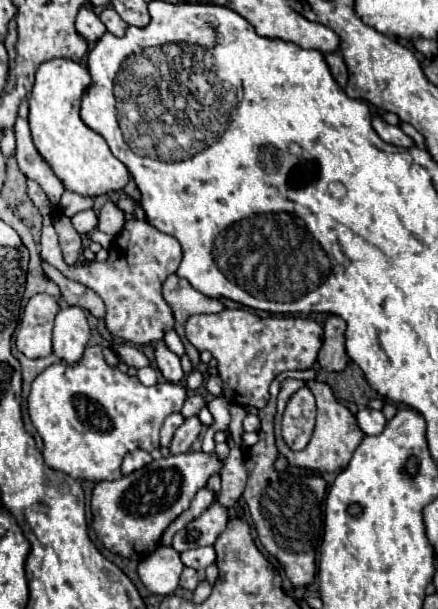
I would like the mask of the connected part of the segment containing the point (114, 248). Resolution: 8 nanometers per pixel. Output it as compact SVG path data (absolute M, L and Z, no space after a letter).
M27 180L27 194L43 216L43 232L39 242L41 260L55 266L69 280L75 280L91 288L103 298L107 306L105 324L113 338L123 338L125 342L133 342L139 346L143 344L153 346L161 342L165 332L173 330L173 324L175 324L171 308L167 306L167 302L163 302L161 284L169 274L177 270L181 262L181 244L173 236L159 232L147 220L133 218L133 220L127 220L123 230L115 236L109 248L109 258L105 262L93 262L91 266L69 266L61 256L57 234L53 230L53 220L57 216L55 206L49 202L41 186L33 180Z

